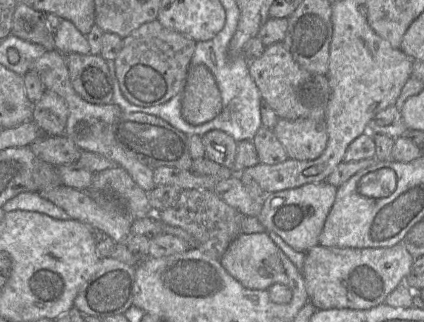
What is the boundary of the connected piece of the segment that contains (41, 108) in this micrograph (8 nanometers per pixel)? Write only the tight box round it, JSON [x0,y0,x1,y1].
[31,91,68,136]

